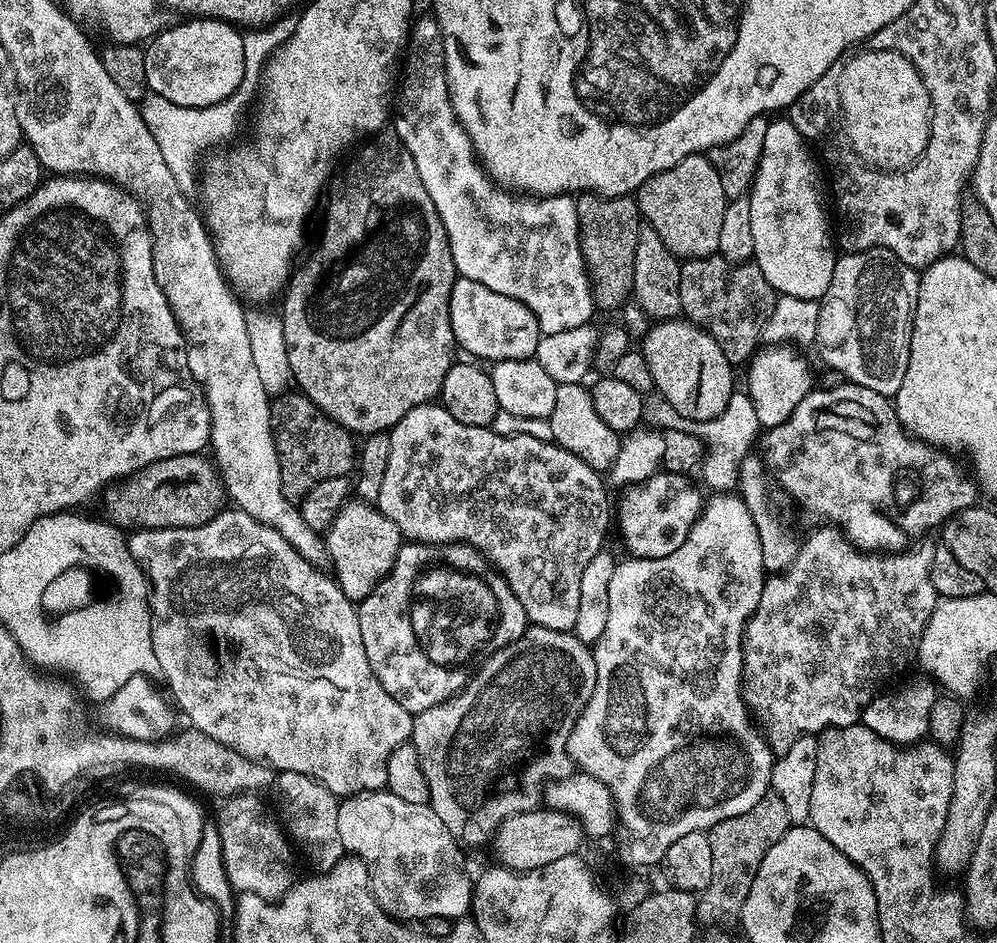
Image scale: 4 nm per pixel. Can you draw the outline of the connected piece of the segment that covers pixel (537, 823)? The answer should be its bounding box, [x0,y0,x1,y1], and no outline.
[490,806,582,872]

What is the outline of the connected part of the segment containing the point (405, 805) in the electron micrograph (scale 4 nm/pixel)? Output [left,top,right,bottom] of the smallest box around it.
[338,790,474,922]

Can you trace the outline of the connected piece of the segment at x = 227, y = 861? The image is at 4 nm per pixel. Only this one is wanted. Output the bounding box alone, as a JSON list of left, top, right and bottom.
[218,794,297,902]

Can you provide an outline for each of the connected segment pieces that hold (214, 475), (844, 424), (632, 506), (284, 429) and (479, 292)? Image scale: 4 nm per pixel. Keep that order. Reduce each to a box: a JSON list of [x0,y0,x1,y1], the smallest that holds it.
[[100,454,226,530],[758,382,978,554],[618,471,702,560],[271,390,358,502],[450,278,542,362]]

